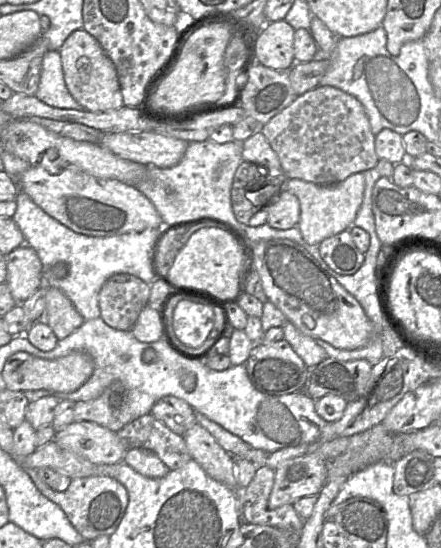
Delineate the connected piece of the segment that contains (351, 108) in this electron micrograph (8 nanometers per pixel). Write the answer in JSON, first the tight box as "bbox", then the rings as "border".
{"bbox":[261,86,377,185],"border":[[[317,86],[300,96],[266,123],[261,132],[277,153],[288,179],[334,185],[377,165],[375,136],[362,104],[331,86]]]}

